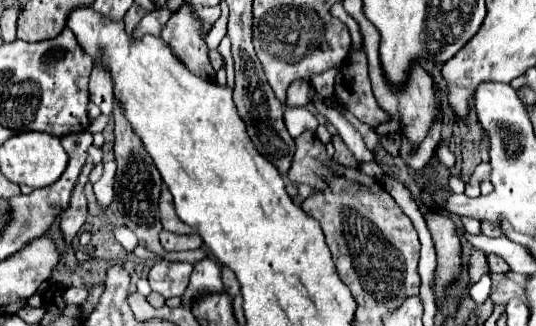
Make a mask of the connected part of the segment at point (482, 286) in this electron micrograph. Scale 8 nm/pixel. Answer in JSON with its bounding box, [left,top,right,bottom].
[469,275,491,304]

